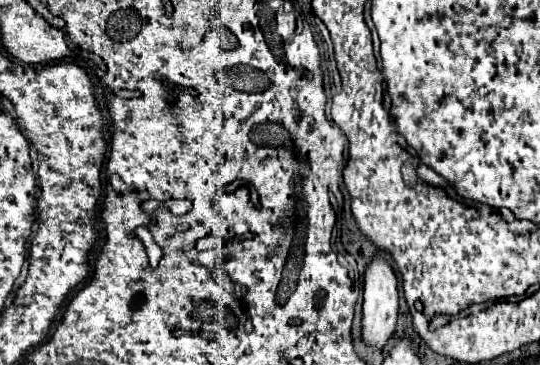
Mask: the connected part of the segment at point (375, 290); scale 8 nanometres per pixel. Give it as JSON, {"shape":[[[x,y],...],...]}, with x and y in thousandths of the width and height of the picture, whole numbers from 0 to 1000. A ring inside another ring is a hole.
{"shape":[[[694,701],[676,734],[676,778],[672,778],[672,932],[676,942],[709,953],[731,910],[739,849],[739,800],[735,762],[717,712]]]}

